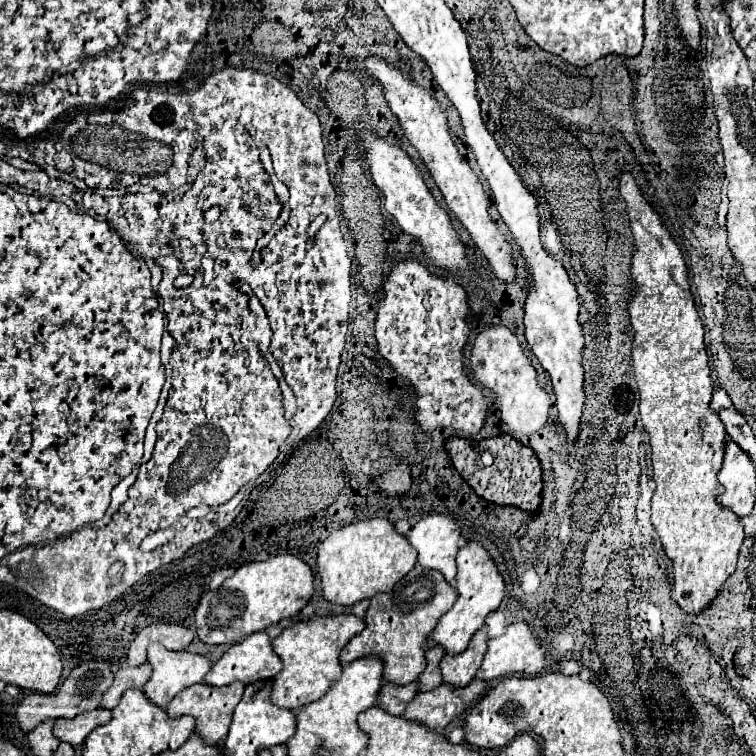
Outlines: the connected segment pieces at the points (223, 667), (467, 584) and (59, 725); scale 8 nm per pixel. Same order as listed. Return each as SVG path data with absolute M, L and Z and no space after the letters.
M256 632L240 644L230 646L228 652L210 668L204 678L208 686L228 686L232 682L250 684L256 680L270 680L280 672L280 658L272 652L266 632Z
M470 542L464 548L460 548L456 554L456 568L458 568L458 572L456 572L454 588L458 592L458 598L456 598L454 606L438 620L436 628L428 636L428 640L438 644L444 650L444 654L448 654L448 656L460 654L468 648L470 638L484 626L486 616L490 612L494 612L504 598L504 580L498 574L488 552L480 544Z
M96 708L92 712L86 712L84 716L76 716L72 720L64 718L64 720L56 720L54 722L54 736L60 742L68 742L72 746L80 746L84 742L84 738L98 726L106 724L110 720L112 712L110 710L102 710Z

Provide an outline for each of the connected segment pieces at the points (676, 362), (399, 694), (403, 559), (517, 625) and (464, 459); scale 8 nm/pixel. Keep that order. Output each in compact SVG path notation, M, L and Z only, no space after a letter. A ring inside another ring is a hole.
M632 174L622 176L620 194L626 202L636 244L632 280L638 286L628 312L634 328L632 360L640 390L640 416L650 434L652 478L656 482L650 520L660 536L662 550L672 562L672 600L682 612L698 616L712 604L722 584L734 572L744 540L738 516L716 502L718 494L724 492L716 474L724 460L726 428L710 412L714 386L704 346L704 328L690 294L682 252L664 228L662 218L646 206Z
M416 682L406 684L404 688L392 688L392 684L382 684L380 694L376 698L376 706L384 708L390 716L400 716L408 704L408 700L412 700L412 696L416 696Z
M384 518L362 520L358 524L348 524L340 530L334 530L318 546L316 558L324 600L340 606L352 606L380 592L390 592L394 584L414 568L414 564L416 550Z
M514 622L506 628L506 632L498 638L488 640L488 650L484 654L484 662L476 672L478 680L494 680L494 678L502 678L508 674L514 676L534 676L544 668L544 652L546 648L538 642L538 638L532 632L532 626L528 626L526 622Z
M508 434L488 438L482 442L468 442L462 438L450 438L446 442L446 450L454 462L454 468L460 470L462 478L472 486L472 490L494 504L500 506L514 506L518 510L536 514L542 502L542 466L532 448L524 446L522 442L514 440ZM488 450L494 456L494 466L486 468L480 462L480 454Z

